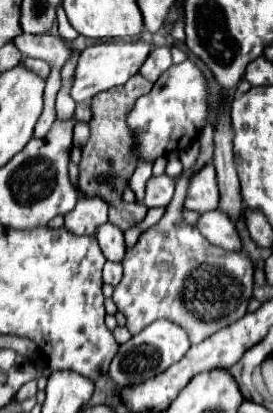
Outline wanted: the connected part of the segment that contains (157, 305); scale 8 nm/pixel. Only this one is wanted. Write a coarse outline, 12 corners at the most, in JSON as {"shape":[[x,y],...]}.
{"shape":[[163,219],[127,247],[113,291],[127,329],[157,319],[191,343],[241,319],[253,263]]}

